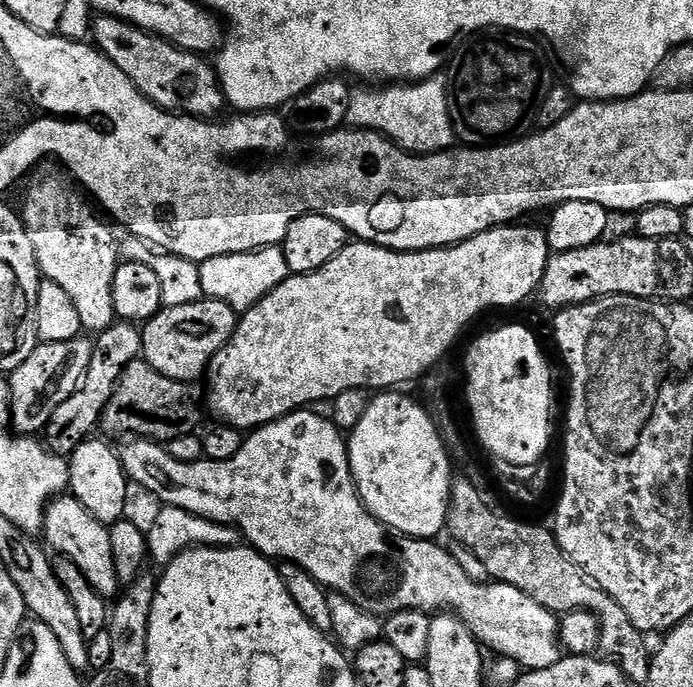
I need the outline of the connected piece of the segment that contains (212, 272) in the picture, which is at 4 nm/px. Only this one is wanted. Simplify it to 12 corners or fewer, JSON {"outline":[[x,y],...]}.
{"outline":[[283,247],[200,264],[205,297],[249,312],[290,275]]}

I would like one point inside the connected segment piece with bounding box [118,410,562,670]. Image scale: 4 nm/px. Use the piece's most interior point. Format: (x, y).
(290, 493)

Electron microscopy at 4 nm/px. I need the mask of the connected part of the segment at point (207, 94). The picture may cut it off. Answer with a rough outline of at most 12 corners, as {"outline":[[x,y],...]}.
{"outline":[[103,14],[95,47],[165,112],[216,118],[203,55]]}

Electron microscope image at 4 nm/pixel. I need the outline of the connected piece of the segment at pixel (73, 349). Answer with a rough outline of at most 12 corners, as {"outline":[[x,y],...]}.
{"outline":[[91,339],[37,343],[7,377],[12,428],[43,433],[84,382]]}

